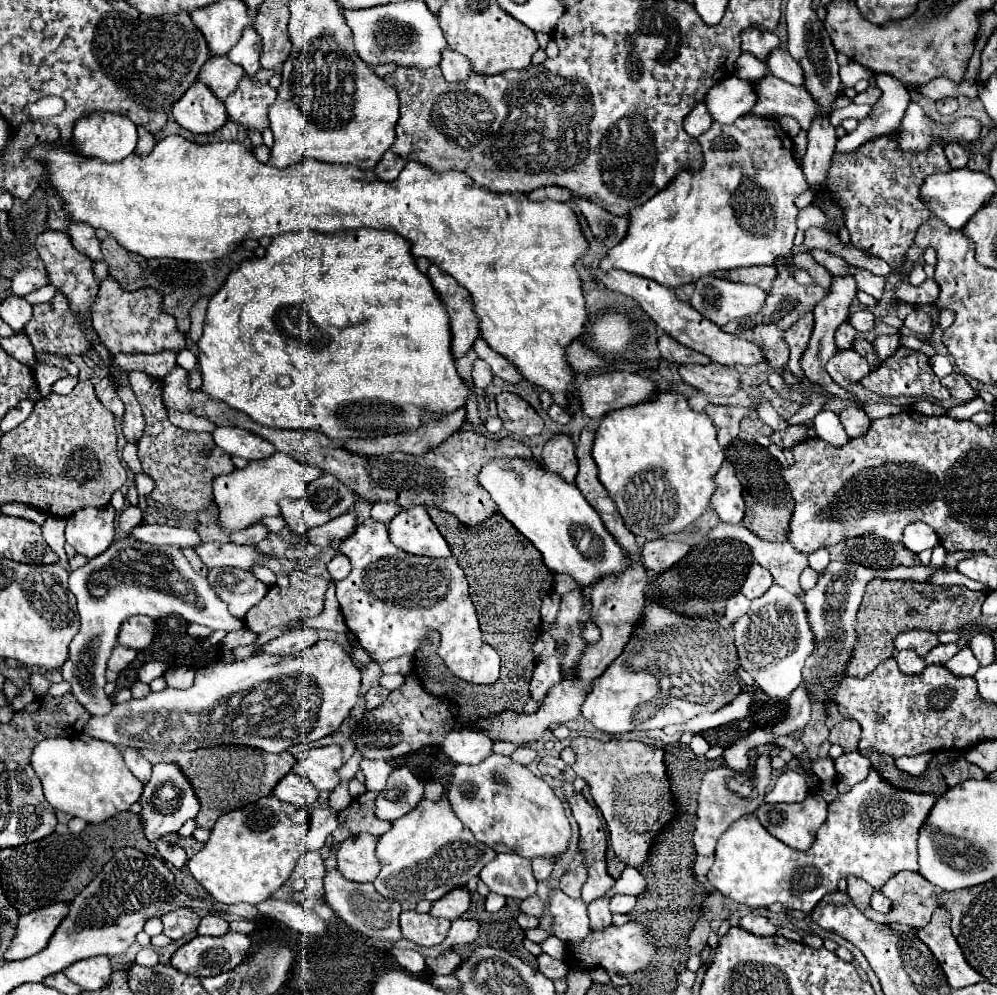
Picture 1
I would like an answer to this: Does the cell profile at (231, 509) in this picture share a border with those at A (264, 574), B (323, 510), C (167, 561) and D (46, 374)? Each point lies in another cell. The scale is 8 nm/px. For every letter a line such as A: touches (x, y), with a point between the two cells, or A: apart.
A: apart
B: touches (298, 498)
C: apart
D: apart

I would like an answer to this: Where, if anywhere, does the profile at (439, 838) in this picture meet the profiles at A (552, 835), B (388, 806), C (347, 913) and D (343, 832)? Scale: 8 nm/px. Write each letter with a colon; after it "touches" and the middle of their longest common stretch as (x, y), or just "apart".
A: touches (467, 826)
B: touches (407, 812)
C: touches (385, 896)
D: touches (386, 831)

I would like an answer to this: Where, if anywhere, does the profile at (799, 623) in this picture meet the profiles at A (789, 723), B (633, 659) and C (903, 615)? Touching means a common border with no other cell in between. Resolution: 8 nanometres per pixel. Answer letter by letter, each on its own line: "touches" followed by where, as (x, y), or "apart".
A: touches (792, 692)
B: touches (735, 647)
C: apart

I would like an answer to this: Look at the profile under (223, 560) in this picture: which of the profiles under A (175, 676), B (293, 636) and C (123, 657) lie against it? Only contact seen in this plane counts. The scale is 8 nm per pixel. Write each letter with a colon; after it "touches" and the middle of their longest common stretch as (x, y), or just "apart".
A: apart
B: apart
C: apart

